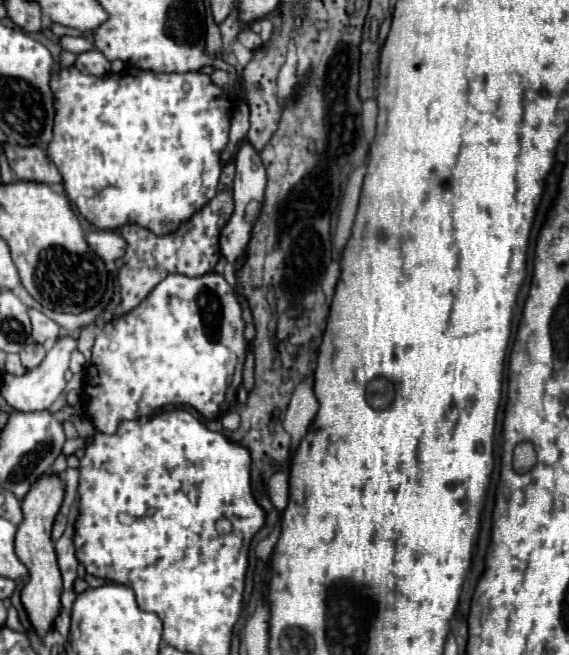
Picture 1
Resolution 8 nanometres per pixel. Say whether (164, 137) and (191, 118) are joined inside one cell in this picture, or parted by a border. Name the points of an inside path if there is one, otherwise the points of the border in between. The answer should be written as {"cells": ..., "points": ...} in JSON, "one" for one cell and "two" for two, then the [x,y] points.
{"cells":"one","points":[[175,124]]}

